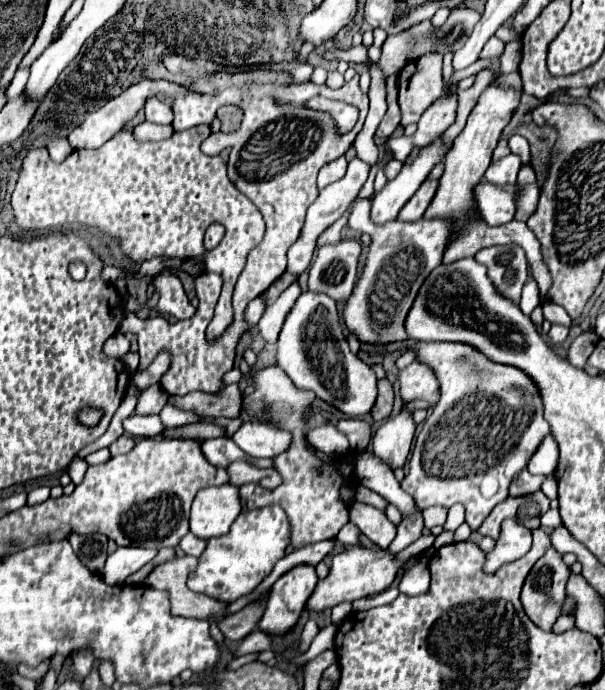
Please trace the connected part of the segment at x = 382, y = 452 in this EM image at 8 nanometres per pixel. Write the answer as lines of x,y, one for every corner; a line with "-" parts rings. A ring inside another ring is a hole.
402,408
394,418
388,418
376,430
372,452
392,470
404,468
412,448
414,432
416,432
416,424
410,418
410,412

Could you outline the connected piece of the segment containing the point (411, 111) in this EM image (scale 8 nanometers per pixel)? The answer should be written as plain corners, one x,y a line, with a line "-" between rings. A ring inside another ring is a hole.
424,54
412,64
406,64
398,76
402,126
416,124
428,104
432,104
442,94
442,90
442,54

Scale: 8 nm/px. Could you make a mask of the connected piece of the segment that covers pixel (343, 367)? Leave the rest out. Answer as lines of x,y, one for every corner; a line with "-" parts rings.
302,292
288,312
278,336
276,364
302,390
312,390
318,398
356,418
370,412
376,400
376,374
366,362
350,352
338,306
330,296

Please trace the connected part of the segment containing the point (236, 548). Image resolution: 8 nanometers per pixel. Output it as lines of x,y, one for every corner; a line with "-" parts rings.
264,506
260,510
242,512
226,536
208,540
204,556
200,556
198,568
188,578
188,588
224,602
234,602
236,598
250,594
284,556
288,536
288,518
280,506

